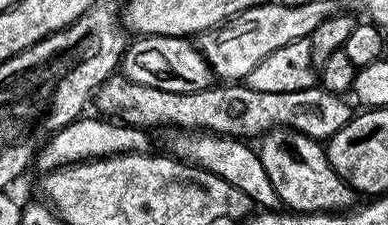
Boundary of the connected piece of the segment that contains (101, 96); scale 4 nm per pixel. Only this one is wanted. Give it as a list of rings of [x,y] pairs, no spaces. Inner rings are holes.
[[[113,76],[107,78],[96,91],[94,106],[96,102],[101,115],[119,120],[126,126],[149,128],[172,125],[172,128],[202,130],[241,140],[256,140],[269,130],[283,128],[302,132],[302,136],[327,140],[345,128],[353,118],[353,103],[348,103],[348,100],[345,95],[330,92],[319,84],[294,92],[256,91],[247,84],[213,84],[193,94],[179,94],[146,88],[142,84],[129,82],[123,76]]]

